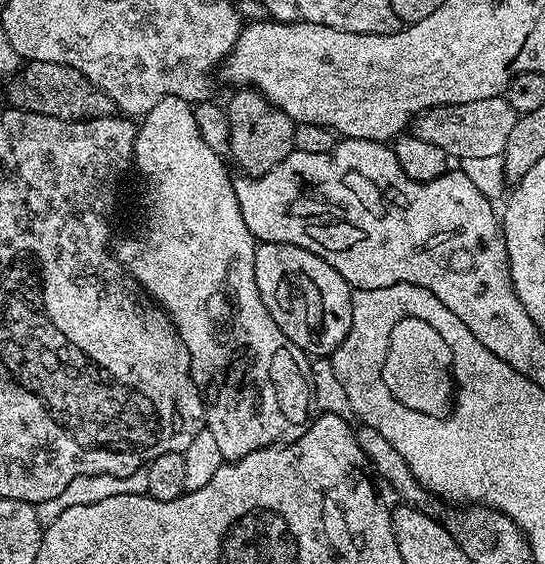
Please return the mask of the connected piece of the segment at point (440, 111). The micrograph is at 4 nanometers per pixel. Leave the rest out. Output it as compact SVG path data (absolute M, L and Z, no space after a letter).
M500 95L493 99L477 99L473 103L453 103L426 109L413 118L409 131L417 139L425 139L441 147L448 158L460 163L470 158L502 156L505 143L509 143L516 116L515 108L507 102L506 96Z

